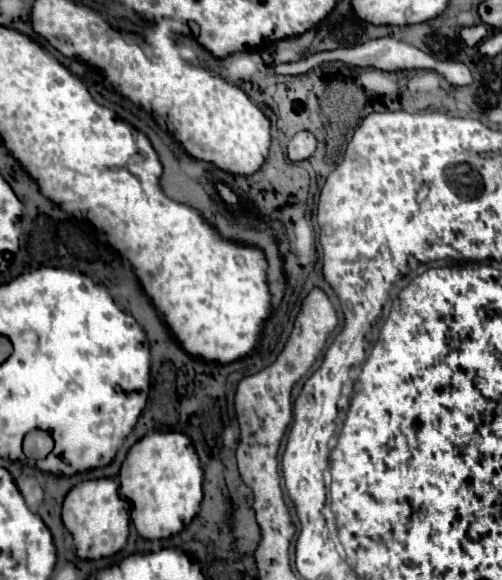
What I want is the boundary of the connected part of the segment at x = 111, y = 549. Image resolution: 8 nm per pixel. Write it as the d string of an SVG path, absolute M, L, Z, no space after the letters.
M96 479L76 485L64 499L62 523L72 533L76 555L84 561L94 561L102 557L116 555L128 539L130 525L130 505L118 493L118 483L114 479Z

